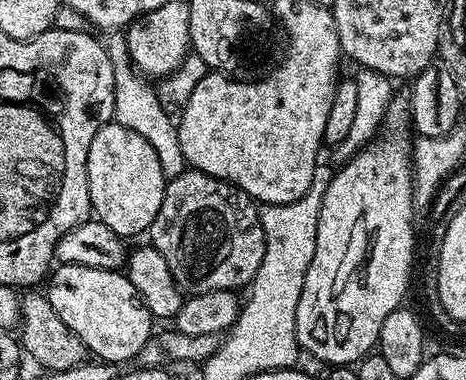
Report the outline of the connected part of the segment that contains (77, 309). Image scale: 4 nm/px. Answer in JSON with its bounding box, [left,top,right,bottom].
[45,265,153,364]

